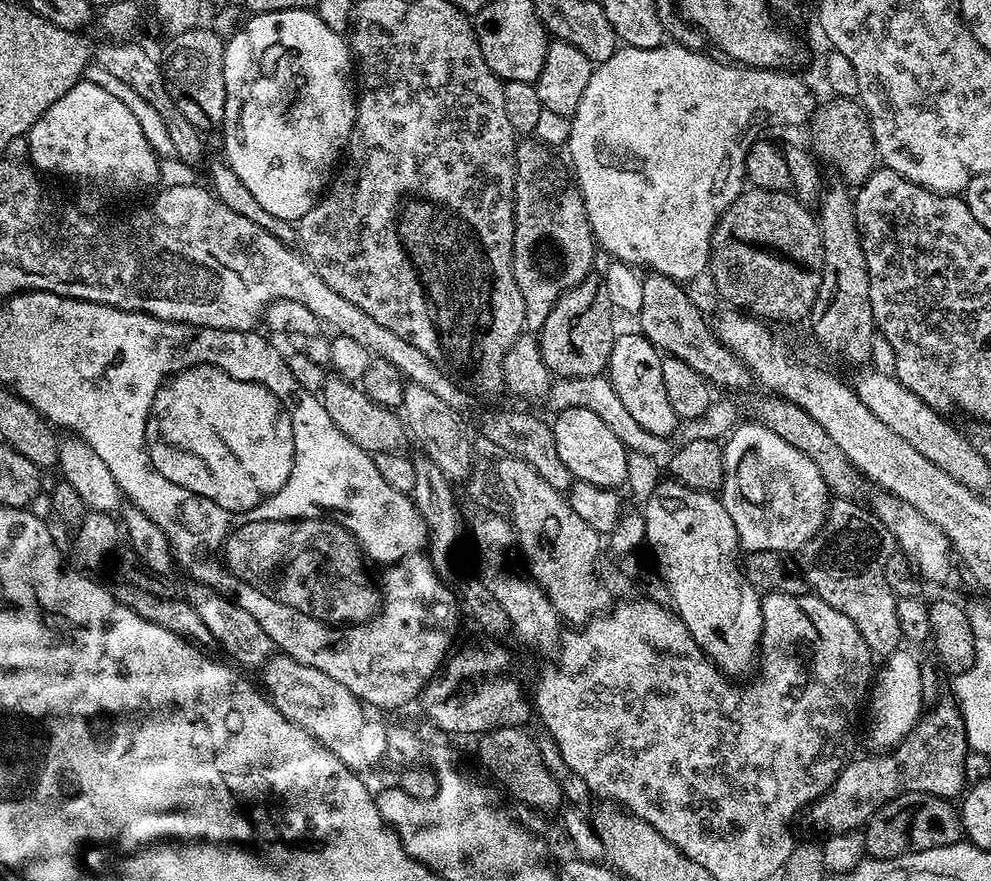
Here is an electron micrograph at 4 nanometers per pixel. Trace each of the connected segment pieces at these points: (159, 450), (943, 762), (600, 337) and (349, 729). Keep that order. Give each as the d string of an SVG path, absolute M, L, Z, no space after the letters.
M199 364L175 372L160 385L148 411L146 438L148 457L170 482L194 486L202 498L222 506L227 512L249 512L275 492L282 490L294 466L294 430L288 409L266 386L242 382L209 364Z
M952 698L940 700L932 712L925 711L921 715L910 734L895 748L883 754L872 754L876 756L864 756L861 760L849 759L831 788L810 805L806 816L820 832L850 832L863 829L883 804L907 792L957 797L966 784L964 763L969 751L959 704Z
M599 275L588 276L560 295L554 310L550 310L550 318L546 318L538 333L542 362L553 377L590 378L601 375L607 369L610 350L618 335L612 315L614 309L610 296Z
M281 652L273 653L273 656L261 665L260 674L262 674L263 682L261 685L279 713L330 749L349 768L349 771L364 776L366 772L372 771L378 763L382 764L385 761L387 725L378 720L371 721L366 716L367 709L363 703L352 691L346 690L346 686L342 682L337 682L330 675L322 674L322 670L315 670L312 666L306 666L305 663L298 662L293 656Z

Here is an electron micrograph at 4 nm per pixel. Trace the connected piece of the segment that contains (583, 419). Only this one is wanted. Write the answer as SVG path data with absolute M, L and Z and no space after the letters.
M567 408L555 413L550 427L554 434L554 446L558 446L558 458L566 462L576 480L585 480L594 486L616 488L623 485L627 478L628 450L622 442L618 442L606 422L598 418L591 410Z

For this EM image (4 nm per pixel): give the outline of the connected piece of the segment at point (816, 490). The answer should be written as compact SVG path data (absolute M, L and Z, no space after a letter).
M737 423L723 441L724 481L718 495L738 530L741 545L749 553L799 553L828 517L828 487L816 463L794 450L786 438L778 438L774 430L761 424L747 423Z

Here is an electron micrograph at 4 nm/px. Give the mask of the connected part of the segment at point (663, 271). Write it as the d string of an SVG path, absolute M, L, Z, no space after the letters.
M665 42L658 48L629 48L627 46L617 47L614 58L610 58L606 62L595 65L592 70L592 77L590 83L586 86L586 91L582 93L582 102L578 102L578 110L570 117L572 121L572 129L566 145L566 152L572 155L571 167L574 169L574 180L580 189L580 197L584 200L586 206L586 214L588 215L588 225L592 227L592 234L597 245L613 261L620 261L631 266L639 266L641 264L644 270L649 273L656 273L658 275L665 275L666 278L676 280L679 282L687 282L692 280L695 276L705 275L708 267L708 261L712 254L712 231L716 228L716 223L720 221L720 216L729 208L731 204L739 198L741 192L746 188L746 177L744 175L744 163L746 162L746 154L750 150L750 146L761 139L763 128L796 128L799 124L807 125L812 119L812 114L818 107L818 100L812 97L812 92L799 80L796 76L791 76L791 71L777 70L775 68L749 68L747 66L737 66L732 62L723 62L719 64L716 60L711 60L710 57L704 56L703 51L696 51L694 49L686 49L682 45L675 42Z

